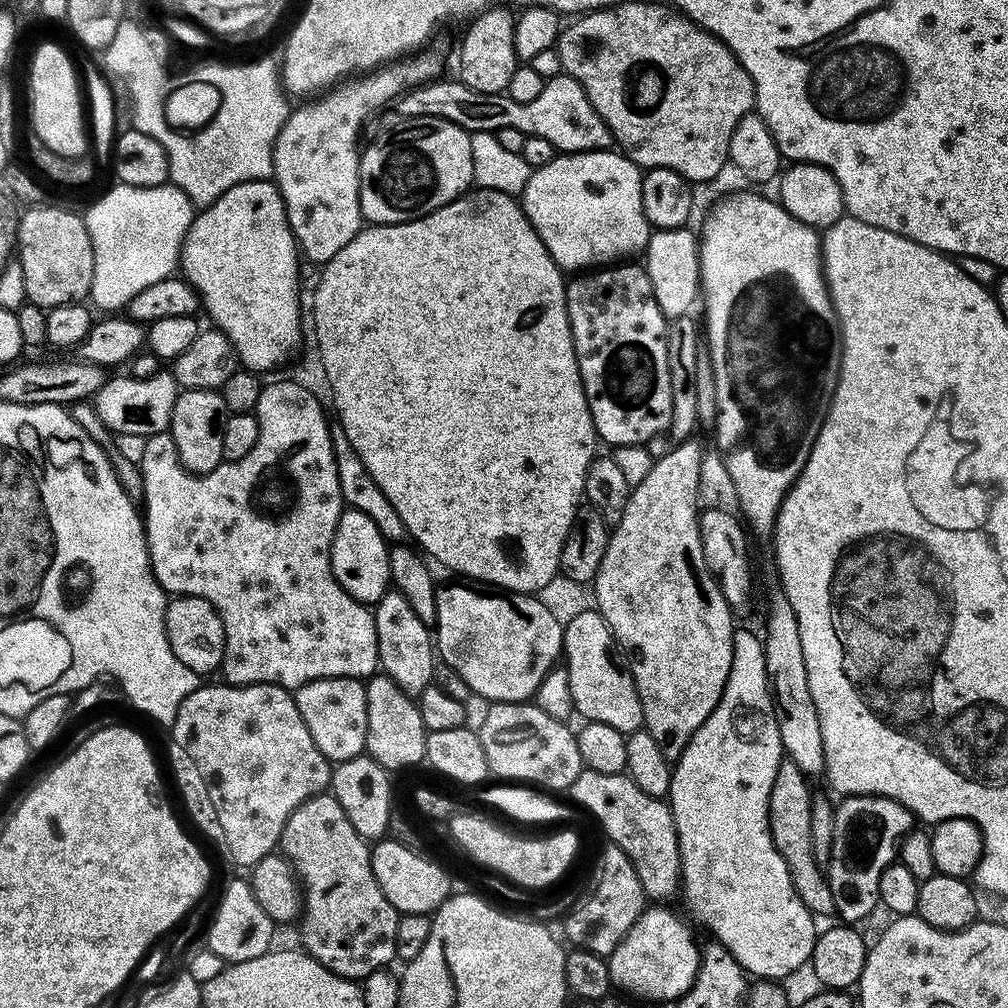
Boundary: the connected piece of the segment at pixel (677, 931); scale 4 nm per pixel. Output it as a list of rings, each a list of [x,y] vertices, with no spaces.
[[[668,906],[645,907],[638,922],[634,922],[634,926],[630,926],[630,930],[626,930],[626,938],[622,938],[622,942],[618,942],[618,946],[612,951],[611,956],[607,957],[607,962],[613,985],[617,989],[621,988],[622,991],[629,992],[629,994],[624,993],[629,997],[637,996],[640,1000],[669,1000],[669,1002],[679,1000],[690,990],[700,969],[698,944],[696,948],[696,940],[692,937],[687,922],[672,920],[672,912]]]

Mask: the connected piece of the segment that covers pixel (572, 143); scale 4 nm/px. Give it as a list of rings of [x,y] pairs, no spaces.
[[[563,74],[545,79],[542,94],[534,98],[534,102],[514,102],[508,95],[495,92],[482,94],[478,90],[470,90],[459,78],[444,80],[437,78],[427,84],[418,84],[409,88],[394,101],[394,109],[400,116],[408,116],[409,121],[423,116],[442,118],[446,122],[454,122],[465,128],[469,134],[474,132],[491,132],[504,134],[507,128],[513,128],[524,136],[546,138],[557,153],[566,152],[599,152],[613,147],[612,132],[602,122],[602,118],[594,110],[594,106],[586,98],[582,86],[572,76]]]

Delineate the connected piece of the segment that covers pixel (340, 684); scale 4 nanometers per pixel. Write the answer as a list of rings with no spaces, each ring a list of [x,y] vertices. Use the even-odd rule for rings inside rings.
[[[331,676],[325,680],[311,680],[295,689],[298,714],[314,738],[314,746],[322,750],[329,762],[349,760],[365,755],[366,744],[366,690],[359,679],[351,676]]]

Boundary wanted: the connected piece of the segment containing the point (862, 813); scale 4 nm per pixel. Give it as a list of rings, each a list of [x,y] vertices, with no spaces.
[[[848,796],[839,802],[832,822],[832,850],[830,862],[828,864],[827,861],[826,864],[826,875],[834,897],[837,917],[840,916],[843,923],[858,924],[858,921],[870,915],[875,907],[879,907],[882,874],[895,861],[899,843],[905,833],[912,830],[916,819],[901,803],[885,796]]]

